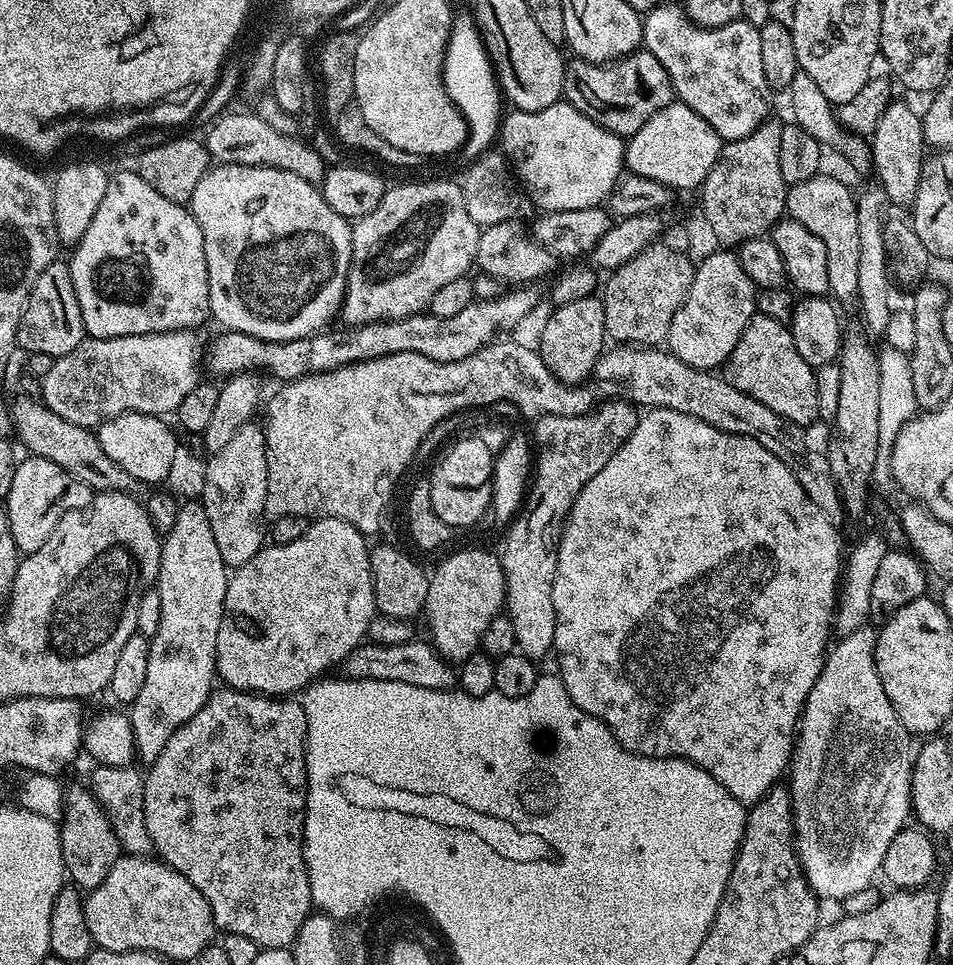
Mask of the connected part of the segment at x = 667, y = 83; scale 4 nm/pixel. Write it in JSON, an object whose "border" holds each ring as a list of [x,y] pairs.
{"border":[[[637,50],[631,56],[622,60],[613,60],[606,64],[592,64],[589,60],[573,59],[570,64],[570,80],[576,83],[580,96],[584,99],[583,107],[589,113],[594,114],[595,119],[603,128],[616,133],[621,138],[631,138],[635,132],[642,130],[658,110],[662,110],[668,104],[673,103],[672,80],[668,77],[668,71],[654,58],[654,54],[647,50]]]}

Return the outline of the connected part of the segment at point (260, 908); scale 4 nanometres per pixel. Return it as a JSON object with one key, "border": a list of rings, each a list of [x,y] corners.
{"border":[[[227,686],[213,691],[212,695],[202,706],[202,710],[198,710],[198,714],[194,714],[194,718],[190,718],[185,722],[179,730],[177,730],[170,738],[170,742],[166,742],[166,746],[162,750],[162,754],[156,760],[151,761],[149,772],[146,772],[146,779],[144,782],[144,814],[147,818],[147,826],[152,834],[153,843],[158,847],[165,848],[168,852],[173,852],[178,859],[184,864],[189,864],[186,868],[186,875],[192,881],[192,885],[208,899],[208,904],[212,907],[212,913],[217,919],[217,923],[229,933],[236,933],[238,935],[245,935],[246,938],[253,939],[261,949],[266,948],[288,948],[295,945],[296,935],[300,933],[300,928],[304,924],[304,919],[313,911],[314,905],[311,894],[311,880],[308,877],[308,866],[304,861],[304,813],[308,811],[308,719],[304,713],[303,703],[294,701],[292,698],[273,698],[263,694],[253,694],[243,690],[237,690]]]}

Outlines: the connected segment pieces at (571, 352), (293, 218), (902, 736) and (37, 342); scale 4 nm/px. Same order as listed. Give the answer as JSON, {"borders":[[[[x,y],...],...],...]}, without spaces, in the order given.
{"borders":[[[[599,295],[578,298],[569,304],[559,305],[556,313],[544,324],[540,332],[538,351],[558,379],[565,384],[583,385],[587,376],[593,375],[596,361],[605,351],[606,333],[604,330],[604,301]]],[[[226,164],[213,167],[198,182],[190,201],[190,211],[200,224],[204,235],[206,266],[208,267],[208,311],[211,319],[216,319],[221,329],[245,332],[260,340],[300,340],[323,329],[331,316],[339,313],[344,303],[344,293],[348,290],[348,271],[352,268],[352,229],[353,225],[324,201],[323,191],[317,185],[306,182],[298,174],[281,168],[251,168],[241,164]]],[[[861,626],[854,629],[849,636],[840,636],[831,645],[824,661],[824,668],[820,676],[814,682],[807,700],[804,701],[804,711],[798,721],[798,735],[794,740],[794,751],[790,757],[790,773],[792,772],[792,815],[794,828],[798,833],[796,850],[800,857],[800,867],[804,869],[804,877],[808,879],[808,887],[816,893],[817,897],[828,900],[844,900],[847,896],[856,896],[875,876],[881,871],[883,858],[886,856],[887,847],[893,841],[894,836],[905,827],[904,819],[910,816],[912,808],[912,765],[914,763],[914,744],[910,739],[910,733],[898,718],[890,698],[886,698],[886,690],[880,681],[880,675],[876,669],[876,637],[877,629]]],[[[53,262],[38,274],[34,286],[24,304],[20,329],[16,331],[17,345],[25,353],[37,352],[54,357],[70,354],[86,338],[82,310],[78,306],[78,294],[74,294],[72,269],[67,263]]]]}

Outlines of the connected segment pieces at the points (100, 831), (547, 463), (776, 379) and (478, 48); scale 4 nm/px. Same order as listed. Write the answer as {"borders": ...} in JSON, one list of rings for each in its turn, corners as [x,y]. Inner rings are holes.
{"borders":[[[[85,787],[67,791],[64,812],[65,818],[60,828],[60,845],[65,869],[71,877],[80,876],[78,884],[81,889],[97,888],[108,877],[121,855],[122,849],[116,832],[94,794]]],[[[627,399],[597,403],[590,412],[577,416],[541,416],[535,421],[534,471],[522,507],[507,525],[504,552],[499,553],[504,568],[506,614],[514,622],[517,649],[533,662],[540,662],[554,648],[554,574],[556,547],[562,525],[582,486],[610,462],[610,458],[634,434],[641,413]]],[[[755,315],[746,330],[738,338],[734,350],[728,355],[726,361],[726,379],[733,386],[737,387],[742,394],[749,395],[756,399],[763,406],[768,406],[782,418],[789,419],[790,422],[812,426],[816,423],[816,415],[820,412],[820,388],[816,385],[816,376],[813,365],[808,364],[806,358],[796,348],[795,335],[781,321],[774,317]]],[[[457,11],[452,21],[448,51],[444,54],[444,85],[450,98],[460,109],[460,114],[464,117],[470,133],[462,152],[465,152],[468,158],[483,156],[491,145],[488,143],[494,140],[498,132],[498,121],[502,116],[501,97],[498,95],[498,80],[494,75],[488,49],[484,47],[484,37],[480,35],[475,15],[471,11]]]]}

